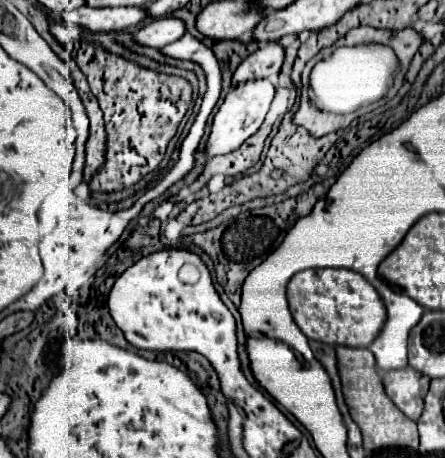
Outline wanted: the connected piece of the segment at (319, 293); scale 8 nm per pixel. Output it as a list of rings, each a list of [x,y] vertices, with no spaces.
[[[346,268],[302,270],[288,282],[288,306],[298,328],[310,338],[330,346],[366,348],[386,322],[386,308],[364,276]]]

